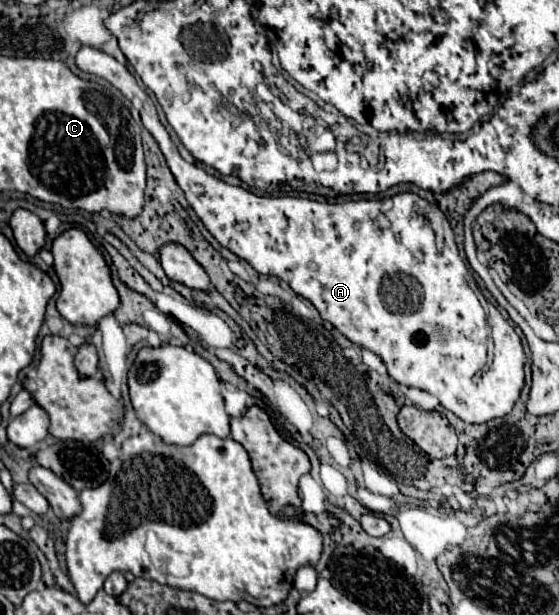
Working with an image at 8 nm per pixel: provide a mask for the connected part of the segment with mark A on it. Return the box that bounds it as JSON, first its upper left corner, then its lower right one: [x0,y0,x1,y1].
[76,46,526,424]

